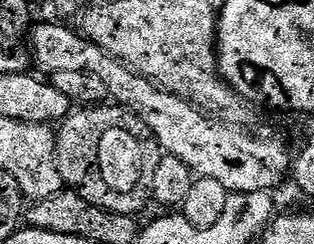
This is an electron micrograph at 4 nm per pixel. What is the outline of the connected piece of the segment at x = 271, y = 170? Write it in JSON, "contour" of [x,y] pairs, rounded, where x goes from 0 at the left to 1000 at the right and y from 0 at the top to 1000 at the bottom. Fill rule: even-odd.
{"contour":[[[140,86],[131,102],[105,98],[86,139],[83,180],[108,266],[127,283],[143,283],[143,303],[153,307],[185,291],[274,291],[312,307],[312,324],[325,324],[328,348],[338,352],[347,402],[366,426],[414,451],[427,471],[439,471],[439,488],[452,488],[452,504],[465,504],[465,520],[478,520],[478,537],[503,570],[513,615],[532,639],[580,652],[580,668],[592,668],[592,684],[605,684],[624,725],[685,734],[691,750],[707,750],[707,766],[720,766],[729,795],[796,799],[825,775],[866,783],[876,779],[876,758],[901,750],[904,725],[911,742],[930,689],[936,627],[933,615],[917,615],[917,594],[898,566],[812,561],[809,549],[787,545],[783,533],[761,529],[758,516],[713,496],[726,488],[704,488],[697,475],[615,430],[586,398],[532,381],[525,365],[513,365],[478,324],[465,324],[452,303],[408,279],[376,238],[354,234],[347,217],[325,209],[325,193],[280,168],[268,156],[264,135],[239,115],[229,119],[213,119],[210,107],[188,102],[178,86]]]}

